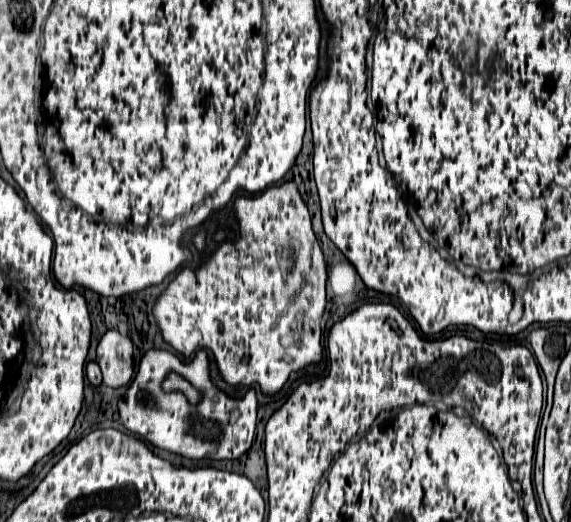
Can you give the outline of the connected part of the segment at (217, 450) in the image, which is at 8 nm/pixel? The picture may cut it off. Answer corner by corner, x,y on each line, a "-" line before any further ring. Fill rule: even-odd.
168,350
146,352
140,362
136,378
128,386
124,398
118,402
118,410
122,424
130,432
140,434
144,440
158,448
164,448
168,452
192,460
240,458
244,452
250,450
258,422
256,420
258,402
254,390
248,390
242,400
232,400
224,392
218,392
208,374
206,352
196,354
194,360
190,360
188,364
184,364
184,360
180,360
-
170,372
184,376
184,380
188,380
202,394
202,400
198,404
190,404
182,392
162,390
162,382

